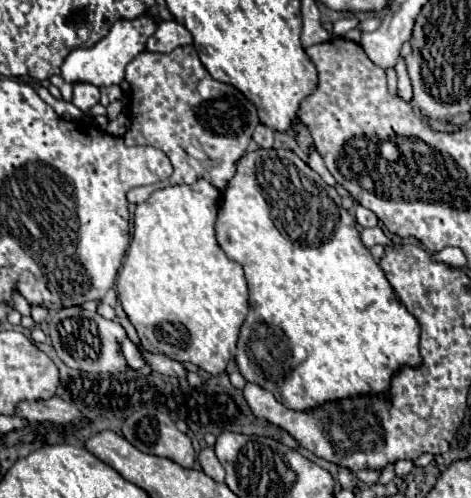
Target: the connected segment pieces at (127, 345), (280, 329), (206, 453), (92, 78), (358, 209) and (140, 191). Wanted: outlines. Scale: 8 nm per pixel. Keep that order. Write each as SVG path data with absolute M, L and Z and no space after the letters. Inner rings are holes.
M125 340L123 346L121 346L121 350L123 350L125 358L127 358L127 364L129 364L133 370L141 370L141 368L145 366L145 360L141 358L137 346L135 346L131 340ZM139 364L141 364L141 366L139 366Z
M259 148L253 152L247 152L243 158L237 160L237 172L229 180L227 188L223 190L221 208L217 212L215 220L215 238L221 250L227 254L227 258L239 262L245 270L245 278L249 284L249 316L241 328L241 336L237 342L237 366L239 372L245 376L247 382L259 384L265 390L269 390L277 402L291 410L309 410L313 406L319 406L327 400L337 398L349 398L357 394L379 394L385 392L385 386L389 386L391 376L401 366L419 366L419 326L417 320L401 306L399 298L395 296L395 290L389 286L383 270L373 260L371 252L363 246L357 222L355 218L341 206L341 196L333 186L327 186L317 172L313 172L293 150L287 148Z
M205 446L205 448L199 452L199 464L201 464L203 472L205 472L207 476L211 476L215 482L223 482L223 480L225 480L225 470L223 470L223 466L219 464L213 448Z
M141 16L137 20L119 20L119 22L113 24L109 34L103 40L99 40L95 46L71 50L69 56L65 58L65 62L61 64L59 76L69 84L87 82L87 84L93 84L97 88L111 86L111 84L121 84L123 78L125 78L125 66L137 54L141 54L145 50L145 42L155 32L155 28L157 28L157 24L149 16Z
M357 204L355 206L355 218L357 218L357 222L363 226L363 228L371 228L371 226L377 226L379 224L379 220L377 220L377 216L369 210L369 208L365 208L365 206L361 206L361 204Z
M141 186L141 188L131 188L129 194L127 194L127 200L133 202L133 204L139 204L143 200L149 198L149 194L155 190L157 186Z

